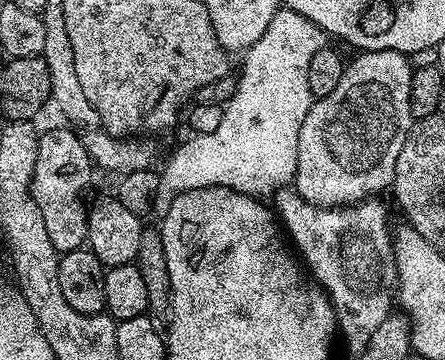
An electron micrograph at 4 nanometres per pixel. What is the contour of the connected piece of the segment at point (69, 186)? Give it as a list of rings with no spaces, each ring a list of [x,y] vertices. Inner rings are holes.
[[[65,128],[59,133],[43,132],[39,136],[36,171],[30,184],[36,207],[40,207],[40,215],[44,215],[44,228],[48,230],[52,247],[56,247],[59,255],[76,251],[87,244],[88,205],[87,202],[82,202],[82,192],[89,187],[90,176],[96,173],[82,137],[73,128]]]

